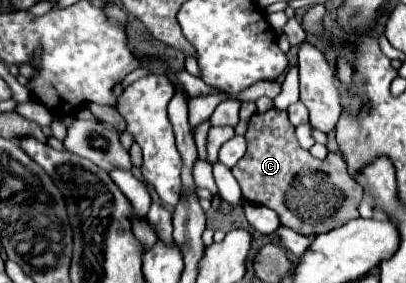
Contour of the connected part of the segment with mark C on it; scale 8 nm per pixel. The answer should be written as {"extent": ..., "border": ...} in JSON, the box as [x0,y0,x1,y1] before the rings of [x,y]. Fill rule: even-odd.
{"extent":[231,110,363,236],"border":[[[267,110],[265,114],[253,114],[249,128],[247,128],[247,154],[231,168],[235,180],[243,190],[243,198],[261,206],[267,206],[277,212],[279,222],[303,236],[317,236],[321,232],[329,232],[337,226],[347,224],[353,218],[359,218],[359,202],[363,200],[363,188],[355,184],[355,180],[347,172],[347,164],[343,156],[337,152],[329,152],[325,160],[317,160],[303,150],[293,134],[293,126],[287,120],[287,112],[281,110]]]}

